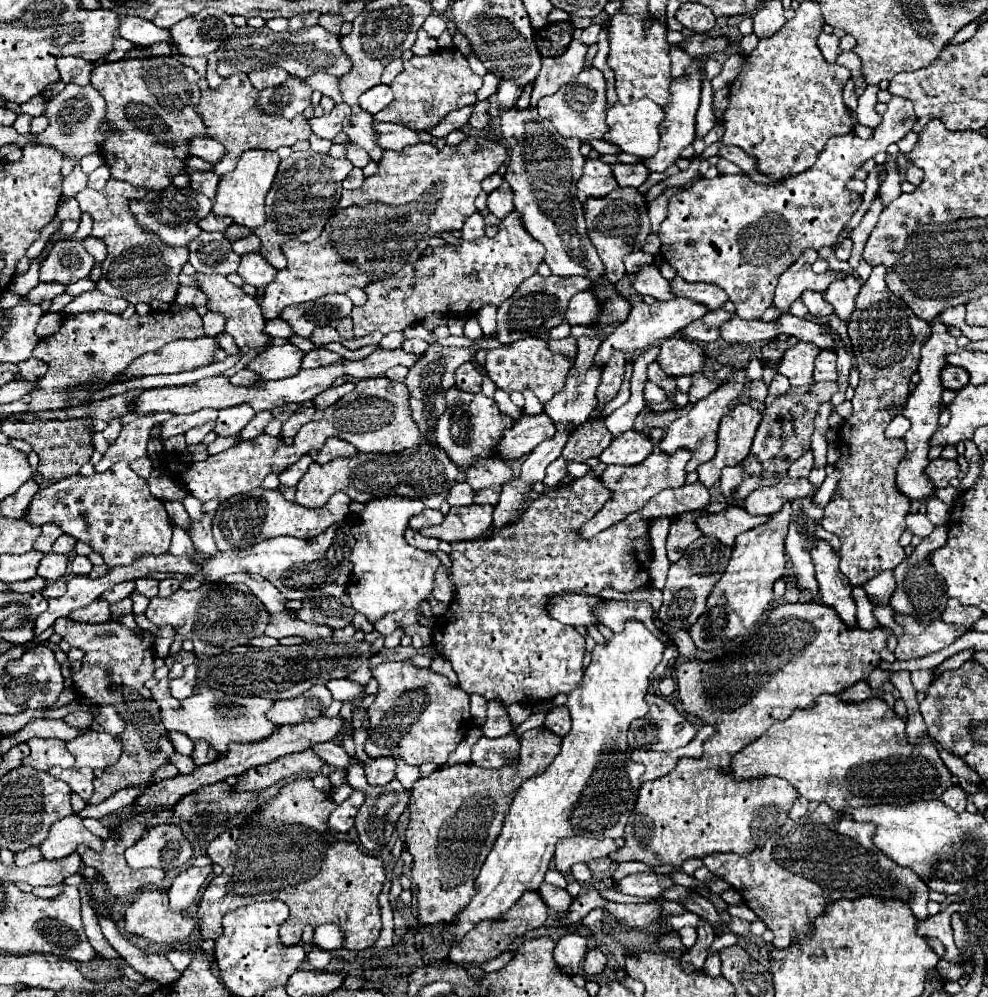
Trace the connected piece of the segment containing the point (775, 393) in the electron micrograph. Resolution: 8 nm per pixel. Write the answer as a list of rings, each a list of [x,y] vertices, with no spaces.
[[[775,374],[771,386],[769,386],[769,394],[767,394],[767,400],[765,400],[765,406],[769,406],[775,398],[779,398],[781,394],[785,394],[789,390],[789,382],[783,374]]]

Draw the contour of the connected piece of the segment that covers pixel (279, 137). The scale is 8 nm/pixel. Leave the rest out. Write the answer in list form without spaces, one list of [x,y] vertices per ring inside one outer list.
[[[233,74],[225,78],[219,88],[209,88],[205,78],[201,78],[199,88],[201,88],[201,102],[195,110],[207,124],[207,136],[221,142],[227,148],[227,154],[221,158],[221,162],[215,164],[213,170],[219,176],[233,172],[237,160],[247,150],[277,150],[279,146],[293,146],[299,140],[307,140],[313,134],[309,122],[301,114],[291,120],[261,114],[261,110],[257,110],[255,106],[257,90],[251,86],[247,74]]]

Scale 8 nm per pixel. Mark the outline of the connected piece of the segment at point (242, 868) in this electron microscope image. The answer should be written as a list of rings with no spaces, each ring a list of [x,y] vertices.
[[[295,778],[289,782],[275,800],[263,804],[253,818],[247,820],[245,826],[227,830],[219,838],[215,838],[209,848],[209,858],[213,862],[219,862],[223,866],[223,874],[215,876],[209,886],[205,888],[197,918],[199,918],[199,930],[205,940],[213,938],[217,940],[221,936],[221,918],[237,910],[239,906],[251,904],[255,900],[283,900],[289,906],[289,918],[285,920],[279,938],[283,946],[295,946],[301,942],[303,928],[311,926],[323,926],[323,924],[335,924],[343,932],[343,948],[359,952],[363,948],[369,948],[375,944],[381,932],[381,908],[379,908],[379,892],[385,882],[385,868],[381,858],[373,854],[361,852],[351,842],[341,842],[331,838],[331,832],[327,830],[327,818],[333,812],[337,804],[331,800],[329,794],[319,792],[311,778]]]

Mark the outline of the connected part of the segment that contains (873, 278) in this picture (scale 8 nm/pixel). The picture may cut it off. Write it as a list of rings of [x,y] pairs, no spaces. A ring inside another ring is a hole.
[[[875,266],[867,282],[861,286],[857,298],[855,298],[855,314],[851,314],[851,322],[847,324],[849,328],[849,338],[851,346],[855,352],[857,360],[857,370],[861,374],[861,382],[855,388],[853,396],[853,416],[843,422],[839,428],[839,450],[841,458],[837,460],[837,466],[841,468],[841,494],[835,496],[827,506],[825,506],[825,516],[821,520],[821,526],[839,536],[841,540],[841,572],[849,578],[851,586],[863,586],[867,584],[873,576],[893,570],[903,558],[903,546],[899,544],[899,536],[905,532],[903,526],[903,516],[911,510],[911,500],[899,492],[895,484],[895,474],[897,474],[897,464],[901,462],[905,454],[905,442],[903,440],[887,440],[885,438],[885,428],[891,422],[893,416],[897,416],[907,402],[909,396],[909,382],[911,376],[917,372],[917,364],[921,358],[921,346],[927,342],[931,334],[931,326],[923,322],[921,318],[915,318],[911,310],[907,310],[905,302],[891,294],[887,282],[885,282],[885,266]]]

